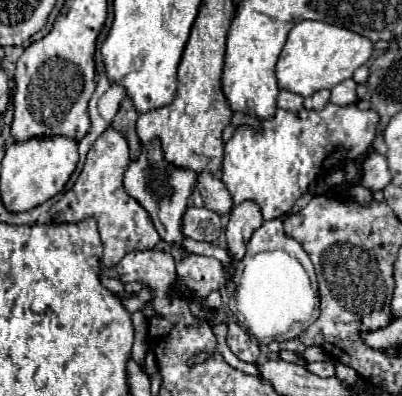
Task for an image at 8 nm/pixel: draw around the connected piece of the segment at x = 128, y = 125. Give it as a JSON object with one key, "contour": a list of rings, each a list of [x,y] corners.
{"contour":[[[126,96],[124,102],[122,102],[122,106],[120,106],[120,110],[118,110],[118,114],[114,116],[114,120],[112,120],[112,124],[110,124],[114,130],[118,130],[120,134],[126,136],[126,140],[128,140],[128,144],[130,144],[130,158],[132,158],[132,160],[138,158],[138,154],[142,152],[140,140],[138,140],[136,130],[134,130],[136,118],[138,118],[138,112],[134,110],[132,100]]]}

